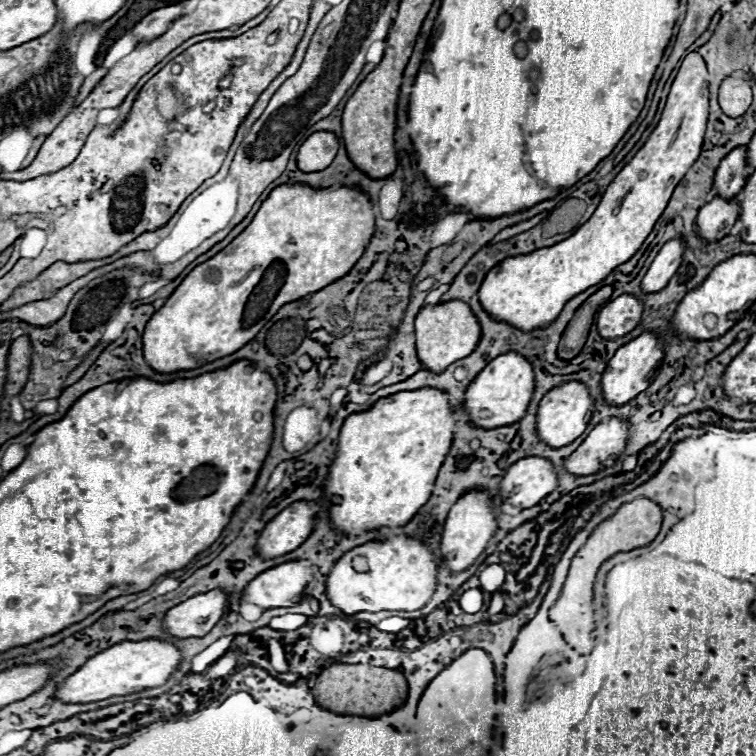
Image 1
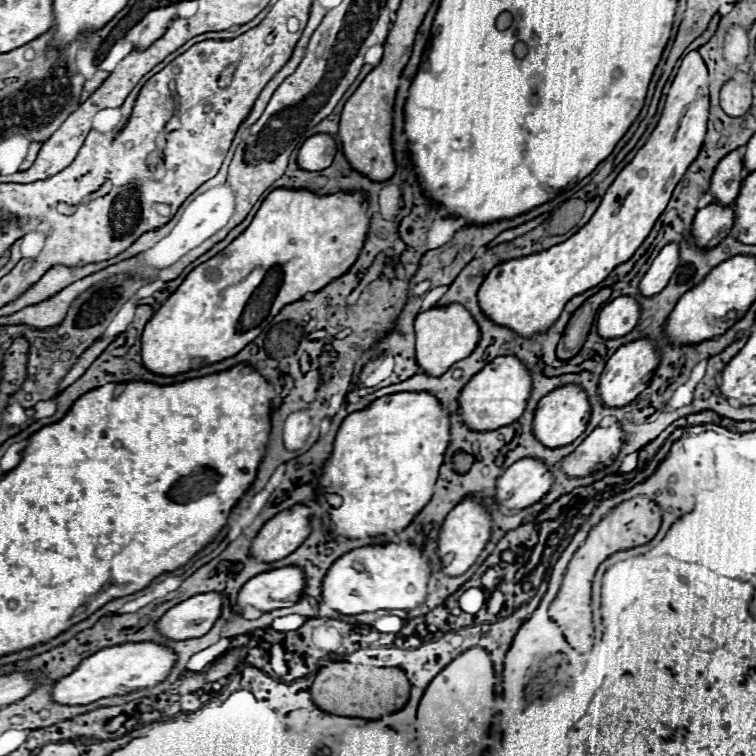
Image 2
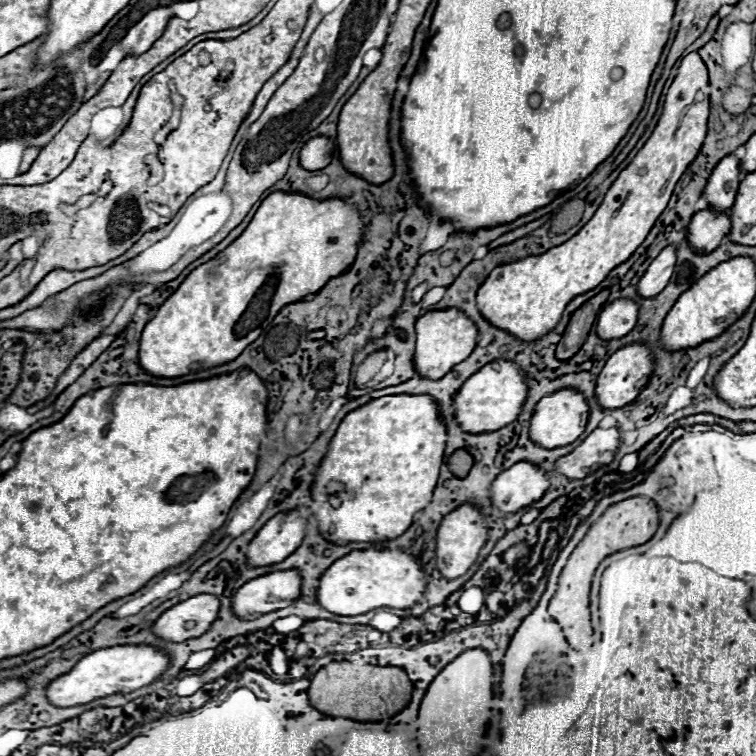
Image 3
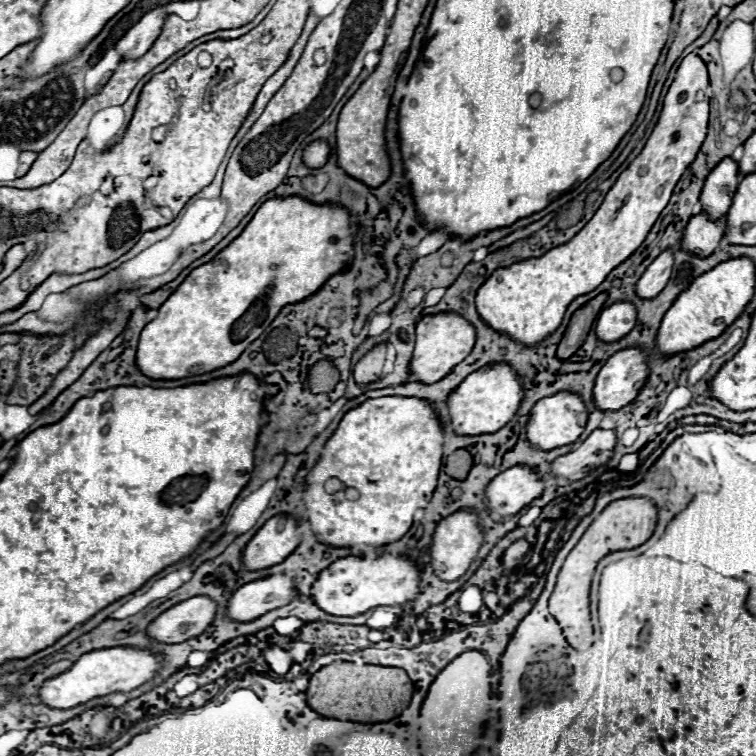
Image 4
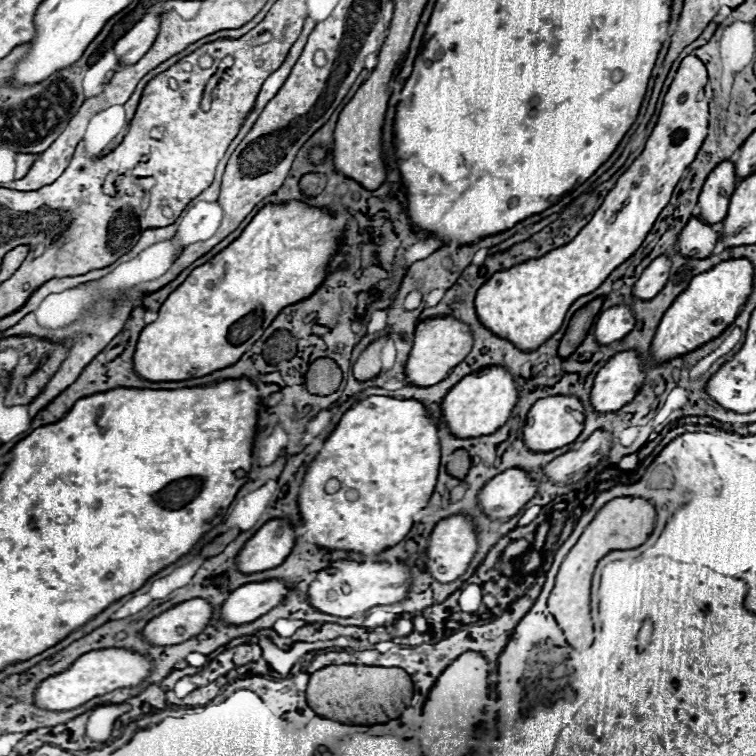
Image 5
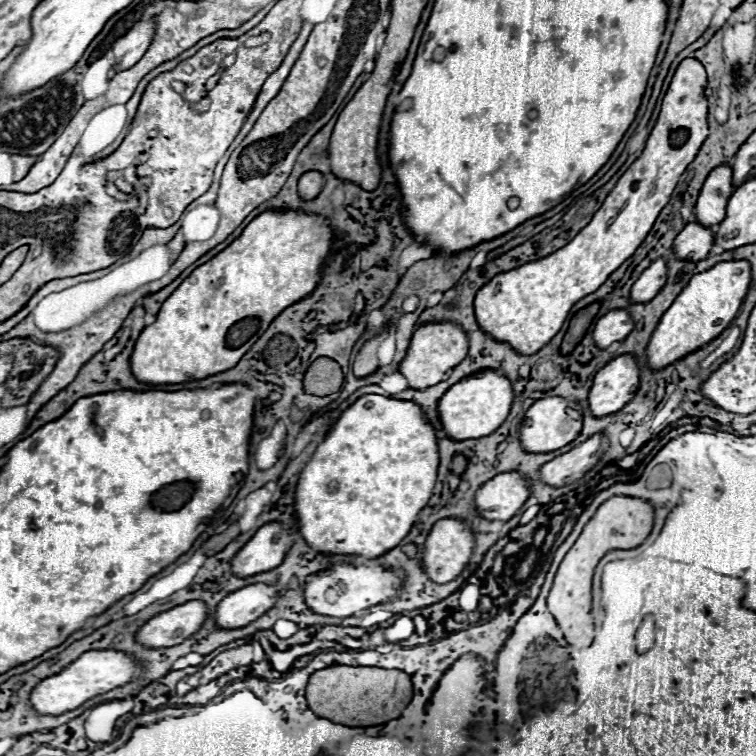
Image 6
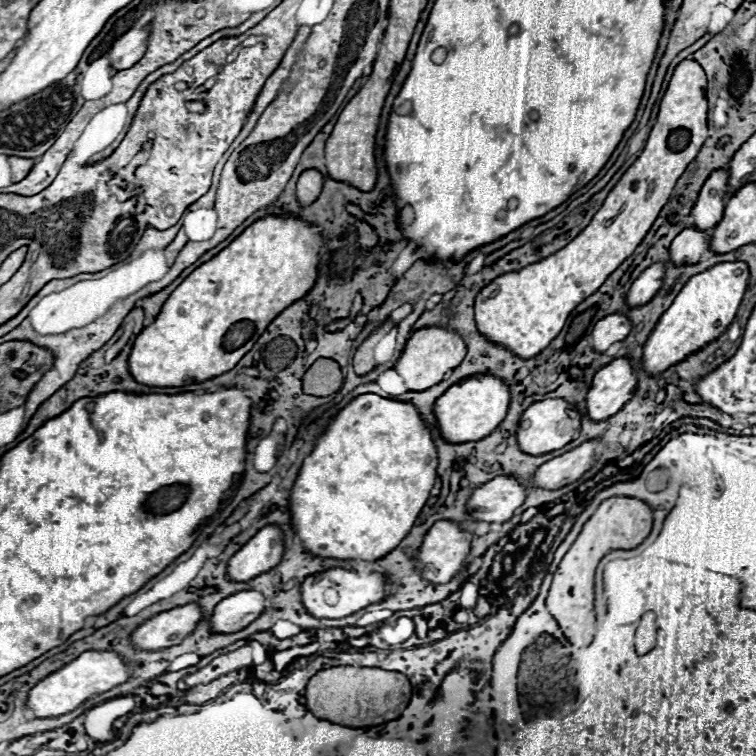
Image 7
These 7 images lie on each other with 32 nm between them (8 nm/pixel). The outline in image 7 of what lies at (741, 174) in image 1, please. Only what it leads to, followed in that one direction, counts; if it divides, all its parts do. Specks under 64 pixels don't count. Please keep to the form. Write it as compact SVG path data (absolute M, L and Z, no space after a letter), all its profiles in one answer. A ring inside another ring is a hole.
M726 168L714 170L706 184L700 190L700 196L692 210L692 224L700 230L714 228L724 218L724 206L728 198L728 176L730 172Z

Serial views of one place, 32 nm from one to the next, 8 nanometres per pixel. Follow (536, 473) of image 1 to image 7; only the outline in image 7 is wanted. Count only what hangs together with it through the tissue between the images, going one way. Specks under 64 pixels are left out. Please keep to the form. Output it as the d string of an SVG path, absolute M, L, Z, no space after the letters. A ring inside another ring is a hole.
M504 474L476 488L468 504L472 508L474 520L506 522L524 504L524 500L526 488L518 482L516 476Z

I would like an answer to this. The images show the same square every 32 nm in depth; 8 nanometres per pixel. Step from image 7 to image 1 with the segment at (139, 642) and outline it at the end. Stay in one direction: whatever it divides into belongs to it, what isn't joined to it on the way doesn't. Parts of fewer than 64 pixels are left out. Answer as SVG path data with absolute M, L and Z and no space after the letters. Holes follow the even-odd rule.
M224 588L196 594L168 610L164 618L164 628L176 638L204 636L222 618L224 610L228 608L228 600L230 594Z

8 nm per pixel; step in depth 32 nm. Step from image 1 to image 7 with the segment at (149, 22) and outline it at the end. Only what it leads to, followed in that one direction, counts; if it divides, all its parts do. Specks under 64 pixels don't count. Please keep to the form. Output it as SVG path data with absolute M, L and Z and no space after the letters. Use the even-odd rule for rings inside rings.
M144 24L142 28L132 28L124 36L120 36L110 50L112 68L116 70L132 68L144 56L148 38L150 38L150 24Z

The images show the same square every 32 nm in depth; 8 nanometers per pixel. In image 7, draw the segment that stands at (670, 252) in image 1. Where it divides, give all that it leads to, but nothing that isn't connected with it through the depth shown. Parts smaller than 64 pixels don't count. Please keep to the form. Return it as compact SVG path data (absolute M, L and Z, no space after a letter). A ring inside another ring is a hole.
M656 262L650 268L646 268L632 284L628 292L628 304L640 306L640 302L648 302L648 298L654 298L656 290L660 290L660 286L664 284L664 274L666 274L666 266L662 262Z

